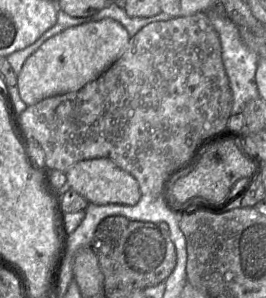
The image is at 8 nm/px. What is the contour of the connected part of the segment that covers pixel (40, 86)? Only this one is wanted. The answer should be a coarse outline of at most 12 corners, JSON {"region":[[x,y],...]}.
{"region":[[105,18],[46,40],[17,77],[26,105],[100,77],[130,36]]}

